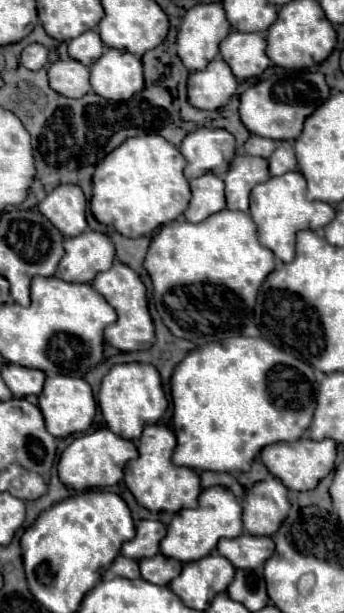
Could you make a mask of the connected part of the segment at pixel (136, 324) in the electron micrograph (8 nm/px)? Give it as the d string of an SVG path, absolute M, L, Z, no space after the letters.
M120 260L114 262L114 266L106 272L100 272L92 286L106 298L106 302L118 312L118 320L104 330L104 338L110 346L122 350L122 352L132 352L132 350L148 350L156 338L154 338L154 324L148 312L148 302L146 302L146 288L138 274L122 264Z

